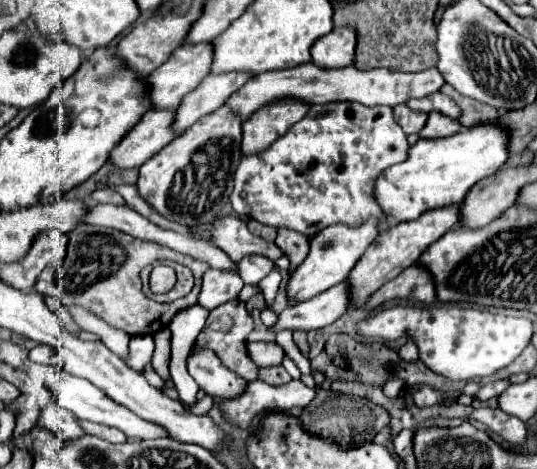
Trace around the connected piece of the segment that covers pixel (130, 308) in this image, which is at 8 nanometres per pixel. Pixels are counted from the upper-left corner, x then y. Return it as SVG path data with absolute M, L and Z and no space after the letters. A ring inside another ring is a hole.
M78 224L68 234L68 254L62 260L62 264L56 268L56 286L46 284L42 288L42 276L36 282L36 288L40 294L54 296L60 300L64 308L80 306L102 318L112 328L124 330L130 336L144 334L150 330L156 322L162 322L162 328L170 324L176 312L180 312L186 306L194 306L202 274L208 270L206 262L198 262L196 258L186 258L186 254L178 254L176 250L170 250L168 246L158 246L156 242L138 242L138 238L130 238L130 234L122 234L120 230L110 230L102 226L88 226ZM154 260L174 260L178 264L184 264L194 274L194 288L188 296L174 300L172 304L156 304L142 292L142 280L140 270ZM44 290L44 292L42 292Z

